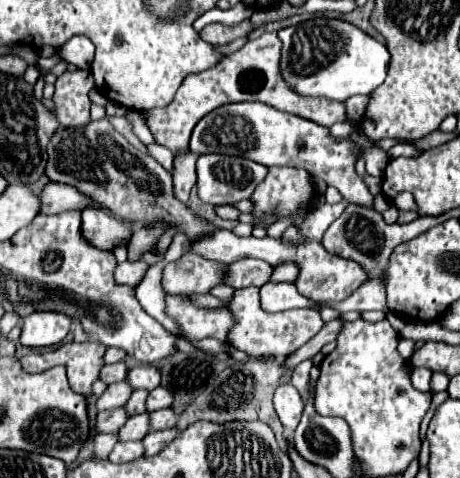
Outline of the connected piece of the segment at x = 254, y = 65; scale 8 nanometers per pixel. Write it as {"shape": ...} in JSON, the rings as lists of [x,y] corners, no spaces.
{"shape":[[[264,32],[258,38],[250,38],[240,50],[222,56],[216,66],[202,70],[198,74],[188,74],[180,84],[174,100],[166,108],[152,108],[148,112],[148,126],[154,140],[166,146],[174,156],[178,156],[180,152],[188,152],[192,128],[198,124],[198,120],[202,120],[208,112],[212,112],[222,104],[244,102],[244,100],[260,100],[276,110],[292,112],[296,116],[302,116],[306,120],[324,126],[346,120],[342,102],[296,98],[296,94],[292,94],[292,90],[288,90],[288,86],[284,86],[280,78],[278,60],[280,60],[280,38],[276,36],[276,32]]]}

